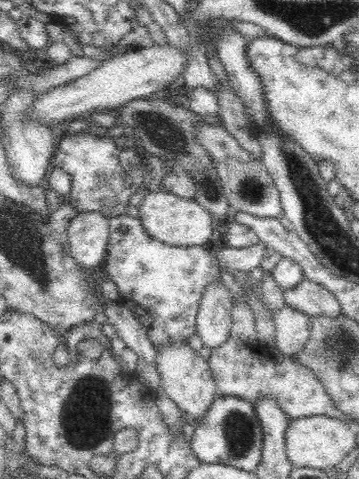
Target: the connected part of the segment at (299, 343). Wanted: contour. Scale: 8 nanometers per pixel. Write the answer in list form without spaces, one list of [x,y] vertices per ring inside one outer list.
[[[289,305],[272,313],[275,325],[275,343],[284,356],[300,354],[311,336],[310,316]]]

